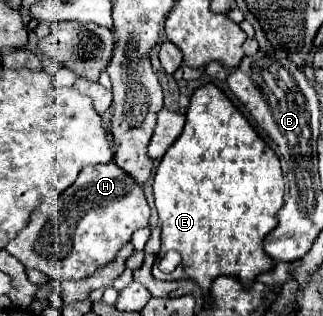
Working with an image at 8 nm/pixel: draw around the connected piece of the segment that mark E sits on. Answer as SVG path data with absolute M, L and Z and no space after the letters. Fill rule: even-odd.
M214 84L198 88L190 98L186 126L158 164L154 176L154 198L162 222L162 248L158 258L168 250L182 254L182 264L172 274L164 274L154 266L152 276L156 280L194 280L200 286L202 300L206 300L210 298L212 280L218 276L234 276L242 280L242 286L252 286L258 274L274 270L274 260L264 252L262 242L278 226L276 214L284 204L284 176L280 160L248 124L244 114Z

